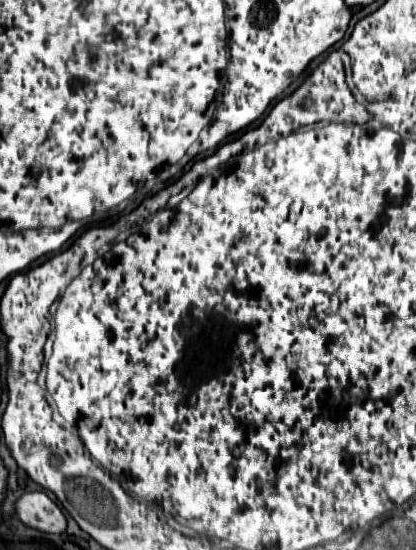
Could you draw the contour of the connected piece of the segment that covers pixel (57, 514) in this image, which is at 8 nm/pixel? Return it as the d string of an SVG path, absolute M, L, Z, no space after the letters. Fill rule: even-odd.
M44 491L24 493L16 501L16 513L24 525L44 533L62 533L66 529L66 517Z

